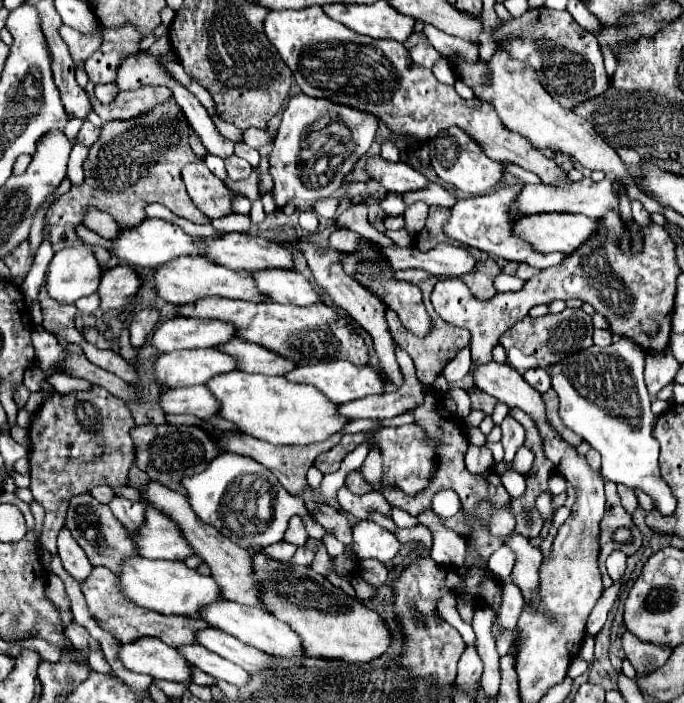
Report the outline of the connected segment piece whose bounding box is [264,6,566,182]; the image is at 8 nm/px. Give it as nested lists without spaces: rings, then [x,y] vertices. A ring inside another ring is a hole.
[[[320,6],[302,10],[270,12],[264,20],[264,34],[296,76],[300,90],[314,98],[330,98],[336,104],[376,114],[394,134],[412,136],[418,142],[430,140],[440,130],[460,126],[498,162],[518,164],[536,172],[542,182],[566,176],[554,160],[546,158],[526,138],[504,128],[492,104],[460,98],[452,86],[440,84],[432,70],[412,62],[408,50],[396,40],[376,40],[356,34],[344,24],[328,18]]]

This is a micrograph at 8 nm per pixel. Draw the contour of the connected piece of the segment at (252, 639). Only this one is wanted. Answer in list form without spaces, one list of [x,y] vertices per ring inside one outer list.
[[[216,600],[216,604],[208,604],[208,608],[200,608],[200,616],[204,618],[210,626],[224,630],[232,636],[236,636],[238,640],[242,640],[248,646],[254,646],[262,652],[268,654],[276,654],[276,656],[286,656],[286,658],[294,658],[294,656],[304,656],[300,638],[288,628],[288,624],[276,620],[270,612],[266,612],[264,608],[252,608],[252,606],[244,606],[244,604],[236,604],[232,600]]]

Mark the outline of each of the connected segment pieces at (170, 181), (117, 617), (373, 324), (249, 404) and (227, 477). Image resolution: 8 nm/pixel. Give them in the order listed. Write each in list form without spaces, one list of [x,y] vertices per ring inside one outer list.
[[[168,98],[156,108],[144,112],[144,116],[136,116],[136,120],[112,120],[102,126],[100,138],[90,146],[88,160],[84,164],[84,184],[74,186],[68,194],[54,200],[46,214],[46,222],[50,224],[50,242],[54,252],[74,246],[70,242],[76,240],[74,226],[82,222],[82,210],[86,206],[96,206],[108,212],[118,224],[136,226],[144,220],[144,206],[152,202],[164,204],[176,216],[182,216],[194,224],[208,224],[210,220],[192,204],[186,186],[182,182],[182,168],[186,164],[200,164],[204,158],[192,152],[188,144],[188,130],[184,112],[176,106],[174,98]]]
[[[104,566],[92,568],[92,574],[82,582],[82,594],[84,594],[86,602],[88,602],[90,614],[100,624],[100,628],[106,630],[106,632],[110,632],[112,636],[116,636],[116,640],[120,640],[120,642],[132,642],[134,638],[152,636],[152,638],[164,640],[164,644],[168,644],[168,646],[192,644],[192,642],[196,642],[194,640],[194,632],[198,628],[208,626],[204,620],[198,620],[198,618],[164,616],[160,612],[152,612],[148,608],[140,608],[140,606],[132,604],[130,600],[126,600],[116,590],[116,576],[108,568],[104,568]]]
[[[300,244],[306,260],[308,260],[308,266],[314,274],[314,280],[316,284],[332,298],[332,302],[342,308],[354,322],[358,322],[370,336],[372,336],[372,342],[374,342],[374,350],[376,350],[376,356],[378,356],[378,362],[380,362],[380,372],[384,376],[386,382],[390,382],[392,386],[400,388],[400,384],[404,384],[404,376],[402,376],[402,370],[398,366],[398,360],[396,360],[396,346],[394,346],[394,340],[392,340],[392,334],[390,334],[390,328],[388,328],[388,322],[386,322],[386,308],[384,308],[384,302],[374,296],[372,292],[368,292],[364,286],[360,286],[354,278],[350,278],[348,274],[344,274],[344,270],[340,268],[340,260],[338,260],[338,252],[336,250],[316,250],[312,248],[310,244]]]
[[[228,372],[224,376],[212,376],[212,380],[208,380],[204,386],[216,396],[220,404],[220,418],[236,424],[240,432],[276,446],[320,442],[348,422],[338,414],[336,404],[324,398],[318,388],[294,384],[282,376]]]
[[[232,452],[220,454],[204,472],[184,478],[182,484],[188,490],[188,502],[198,518],[246,550],[252,550],[252,546],[266,548],[280,542],[288,528],[288,520],[294,514],[300,514],[302,520],[312,516],[304,502],[296,496],[290,496],[278,484],[276,476],[268,472],[268,468],[248,456]]]

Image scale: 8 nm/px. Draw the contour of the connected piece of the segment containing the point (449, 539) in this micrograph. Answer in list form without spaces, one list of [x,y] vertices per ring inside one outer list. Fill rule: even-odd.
[[[424,512],[418,516],[418,520],[432,530],[434,536],[434,546],[432,546],[432,558],[440,566],[450,566],[450,568],[460,568],[466,560],[466,538],[458,536],[454,530],[444,528],[432,512]]]

